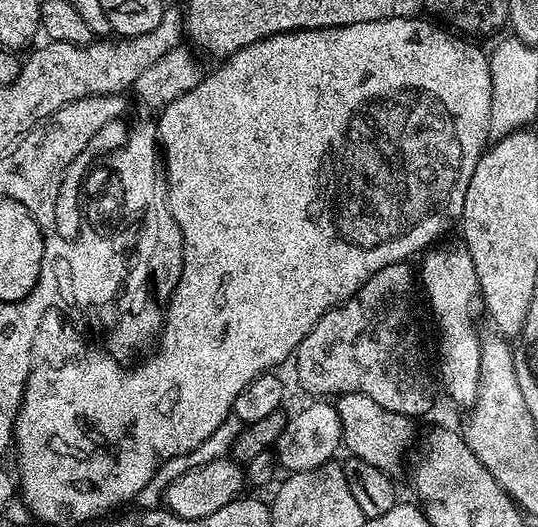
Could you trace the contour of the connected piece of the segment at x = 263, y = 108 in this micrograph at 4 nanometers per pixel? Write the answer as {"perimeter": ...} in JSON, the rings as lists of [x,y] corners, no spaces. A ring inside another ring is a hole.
{"perimeter":[[[410,17],[407,19],[380,19],[370,23],[356,23],[346,27],[320,27],[314,31],[288,31],[282,35],[272,35],[269,39],[260,39],[257,43],[247,45],[239,49],[228,59],[224,60],[209,76],[198,78],[195,89],[183,93],[175,101],[171,101],[164,109],[159,112],[161,119],[155,126],[155,134],[163,148],[163,170],[165,178],[165,187],[168,198],[171,200],[171,222],[178,226],[182,231],[182,275],[179,277],[178,284],[173,289],[173,295],[169,299],[169,307],[166,313],[166,325],[159,334],[159,342],[156,344],[157,352],[150,357],[146,363],[141,363],[138,367],[124,366],[117,371],[109,359],[101,359],[97,363],[97,371],[101,371],[101,403],[113,403],[113,411],[121,411],[121,479],[113,479],[113,495],[105,499],[105,503],[116,508],[121,505],[124,499],[131,500],[137,497],[141,490],[149,483],[149,479],[156,473],[157,469],[165,460],[179,457],[181,454],[189,454],[197,446],[203,444],[207,437],[223,424],[235,405],[235,397],[249,384],[255,377],[264,375],[277,369],[277,366],[285,358],[292,356],[296,352],[298,345],[311,333],[311,329],[328,313],[332,307],[338,303],[343,303],[356,295],[357,290],[367,282],[370,277],[379,269],[386,267],[388,263],[400,263],[408,260],[408,255],[413,255],[416,251],[424,252],[445,230],[449,227],[449,222],[460,220],[461,210],[463,209],[463,197],[467,197],[467,185],[471,185],[471,173],[475,173],[475,165],[479,157],[485,151],[489,134],[489,118],[491,117],[491,69],[489,68],[488,54],[476,47],[476,42],[430,21],[428,18]],[[125,439],[133,439],[133,451],[141,451],[141,455],[133,455],[133,463],[125,459]]]}

